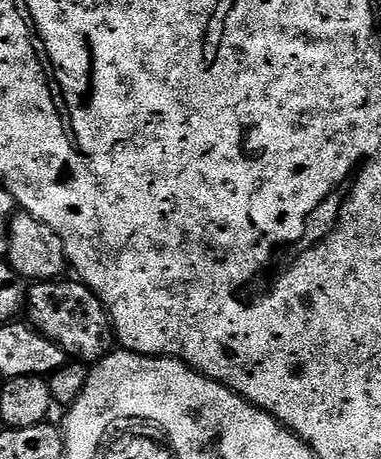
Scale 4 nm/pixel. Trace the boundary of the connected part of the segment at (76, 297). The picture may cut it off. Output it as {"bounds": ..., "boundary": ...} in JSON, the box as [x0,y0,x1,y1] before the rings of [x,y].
{"bounds":[27,278,114,366],"boundary":[[[58,278],[34,283],[27,292],[27,320],[34,331],[59,345],[66,357],[92,366],[114,351],[113,326],[101,299],[84,284],[70,280]]]}

